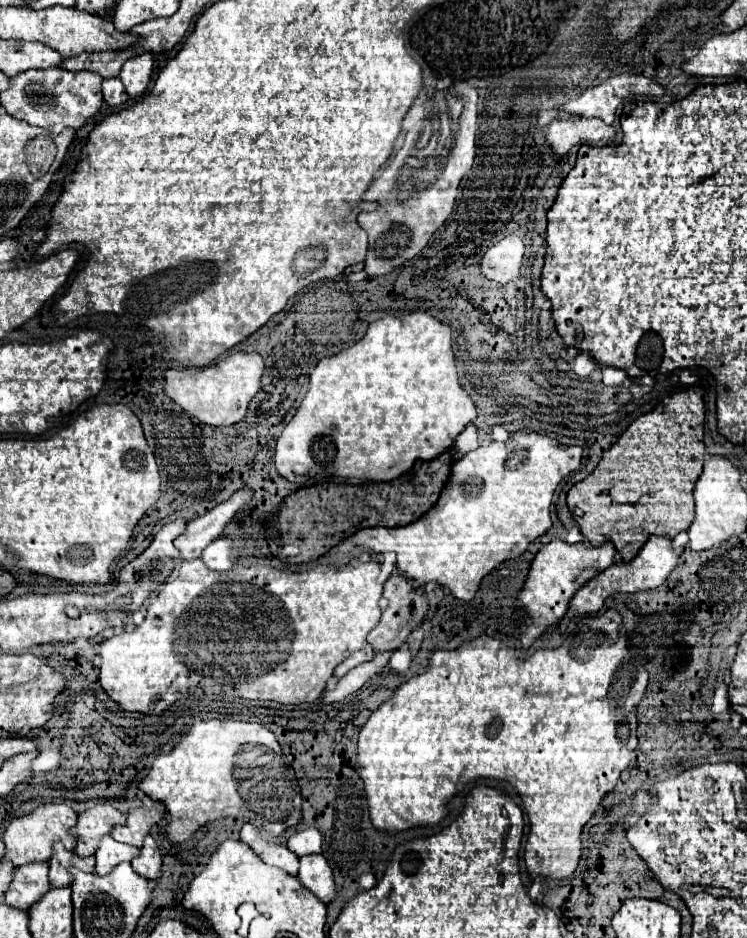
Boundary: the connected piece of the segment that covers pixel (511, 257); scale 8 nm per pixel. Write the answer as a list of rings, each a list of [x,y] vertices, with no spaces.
[[[508,235],[496,245],[492,245],[482,257],[482,273],[484,277],[506,285],[520,275],[522,257],[524,257],[524,241],[516,235]]]

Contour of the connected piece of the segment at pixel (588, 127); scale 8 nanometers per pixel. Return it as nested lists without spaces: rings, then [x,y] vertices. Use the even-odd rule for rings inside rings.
[[[576,119],[576,121],[554,121],[546,129],[546,145],[558,157],[564,157],[578,143],[612,141],[616,131],[602,119]]]

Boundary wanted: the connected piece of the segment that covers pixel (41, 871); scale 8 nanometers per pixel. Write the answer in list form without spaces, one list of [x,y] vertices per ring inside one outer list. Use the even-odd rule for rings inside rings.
[[[34,861],[14,869],[14,877],[8,891],[4,893],[4,899],[8,905],[26,911],[28,905],[32,905],[32,901],[38,901],[38,897],[42,897],[42,893],[48,889],[48,863]]]

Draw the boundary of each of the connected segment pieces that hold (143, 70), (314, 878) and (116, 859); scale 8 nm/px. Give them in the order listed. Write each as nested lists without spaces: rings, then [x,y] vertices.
[[[150,53],[136,55],[136,57],[128,59],[122,65],[120,81],[124,83],[124,89],[126,89],[130,99],[136,99],[146,91],[146,87],[150,83],[150,75],[152,75],[152,57],[150,57]]]
[[[320,853],[300,857],[298,879],[308,889],[312,889],[312,893],[316,893],[326,905],[336,897],[334,881],[332,881],[332,869]]]
[[[104,835],[96,849],[96,873],[104,875],[108,873],[108,869],[116,867],[118,863],[130,861],[132,857],[136,857],[136,853],[140,853],[136,847],[114,841],[110,835]]]

